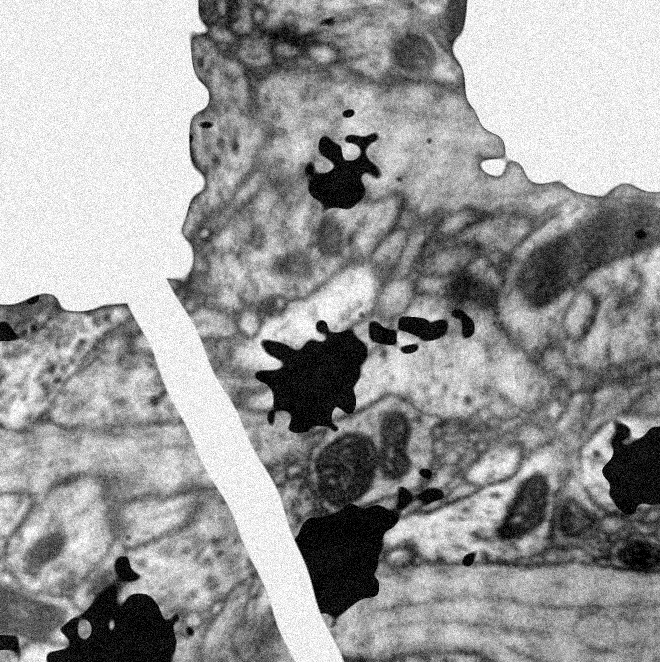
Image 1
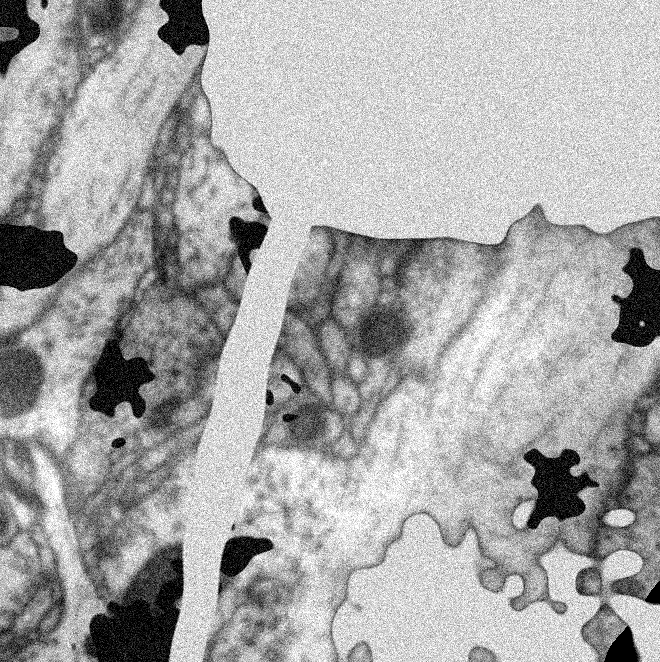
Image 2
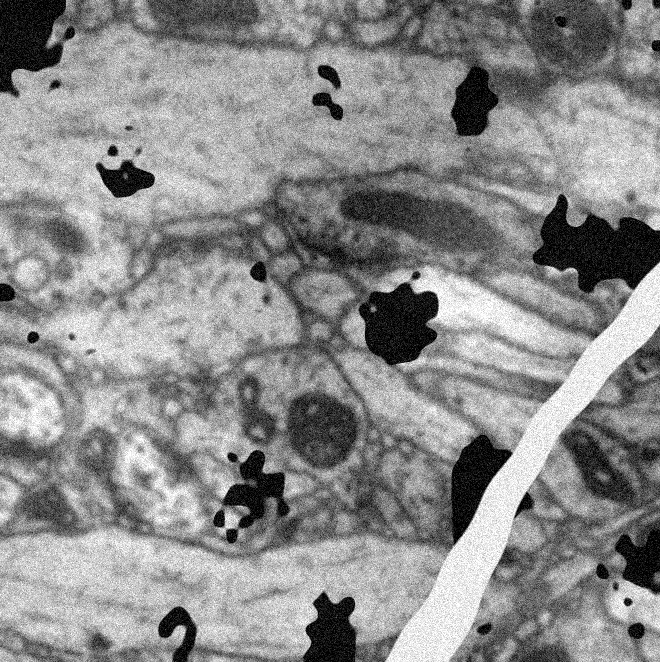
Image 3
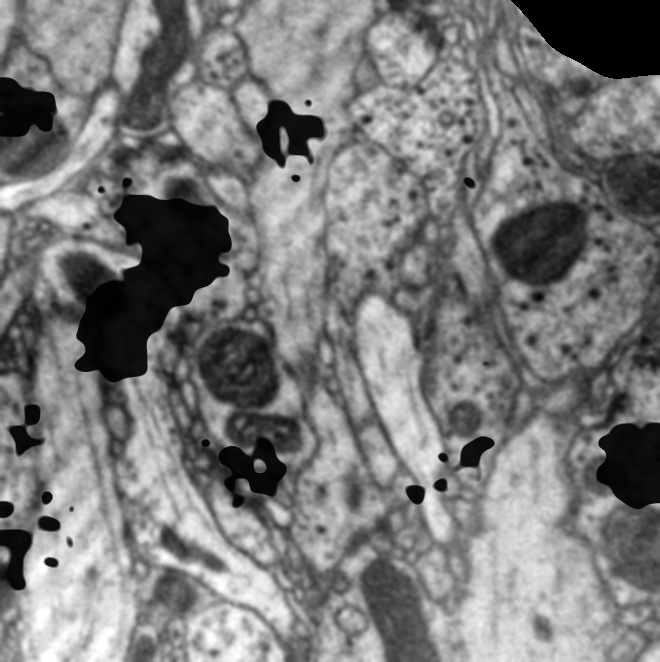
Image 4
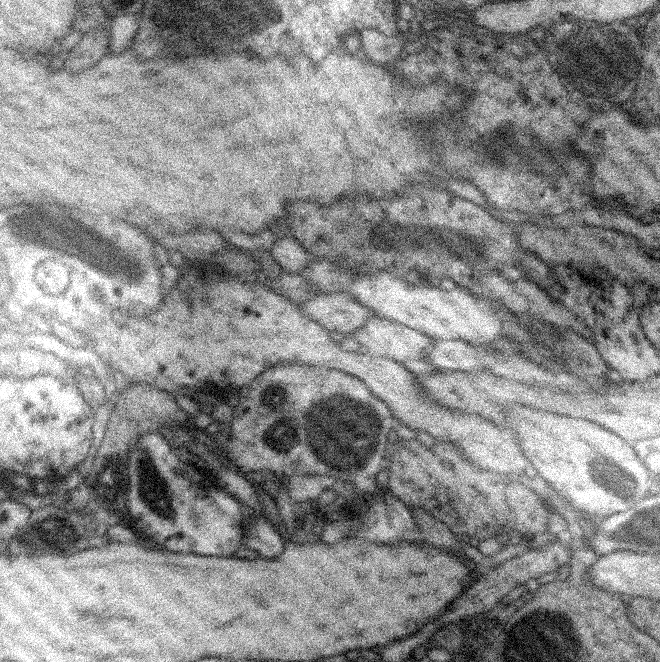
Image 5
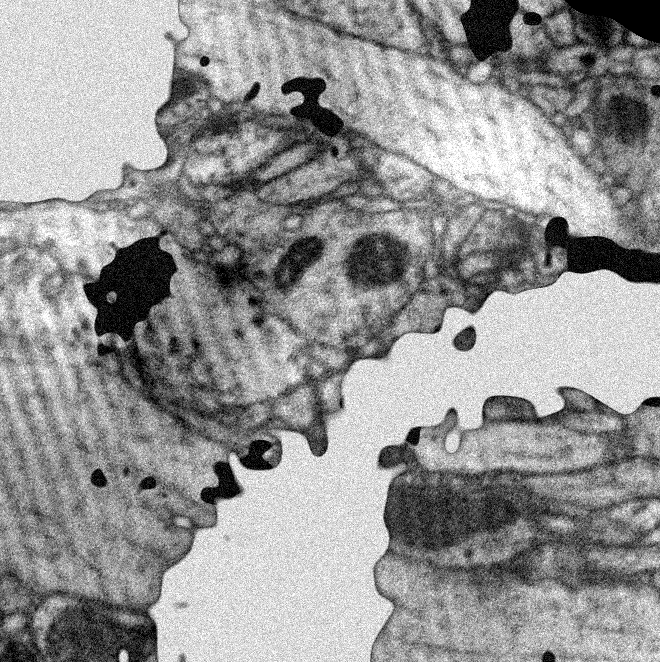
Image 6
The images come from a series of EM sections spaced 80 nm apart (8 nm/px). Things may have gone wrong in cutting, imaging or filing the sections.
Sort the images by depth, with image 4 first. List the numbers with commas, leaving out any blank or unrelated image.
4, 1, 5, 3, 6, 2

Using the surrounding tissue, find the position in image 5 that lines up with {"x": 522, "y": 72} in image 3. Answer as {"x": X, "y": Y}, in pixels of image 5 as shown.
{"x": 541, "y": 97}

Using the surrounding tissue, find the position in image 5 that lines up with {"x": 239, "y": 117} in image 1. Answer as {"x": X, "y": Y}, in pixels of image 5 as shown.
{"x": 406, "y": 111}

